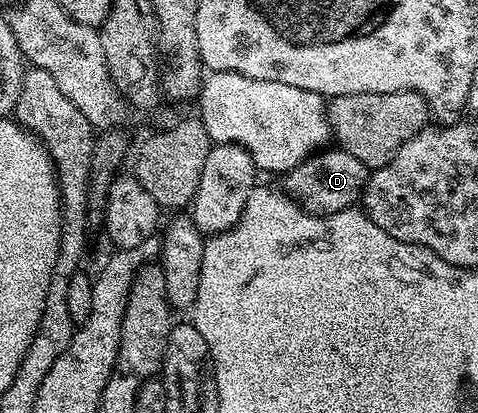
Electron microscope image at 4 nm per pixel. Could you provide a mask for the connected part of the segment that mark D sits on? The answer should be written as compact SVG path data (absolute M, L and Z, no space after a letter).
M328 147L313 153L301 165L283 174L282 189L307 213L314 217L325 217L353 208L363 198L369 172L362 159L354 159L354 155L350 155L345 149Z

